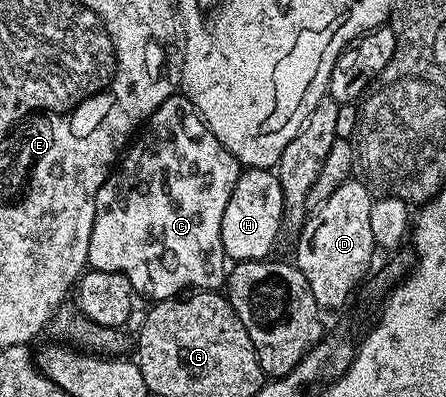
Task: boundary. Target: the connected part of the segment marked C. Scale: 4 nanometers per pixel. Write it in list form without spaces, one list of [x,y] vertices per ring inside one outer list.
[[[172,93],[171,97],[164,100],[151,113],[151,117],[142,123],[141,129],[134,135],[133,141],[122,151],[117,162],[117,168],[112,169],[105,181],[99,186],[99,191],[95,197],[95,219],[93,220],[93,232],[89,240],[87,266],[93,270],[104,270],[105,272],[117,272],[127,275],[136,295],[148,294],[151,300],[174,298],[190,291],[192,288],[222,287],[225,282],[225,266],[223,270],[225,255],[221,244],[221,216],[225,216],[225,204],[229,204],[229,196],[237,184],[240,173],[241,163],[223,147],[221,140],[217,140],[217,136],[213,136],[213,132],[207,127],[207,123],[196,112],[195,105],[182,93]]]

